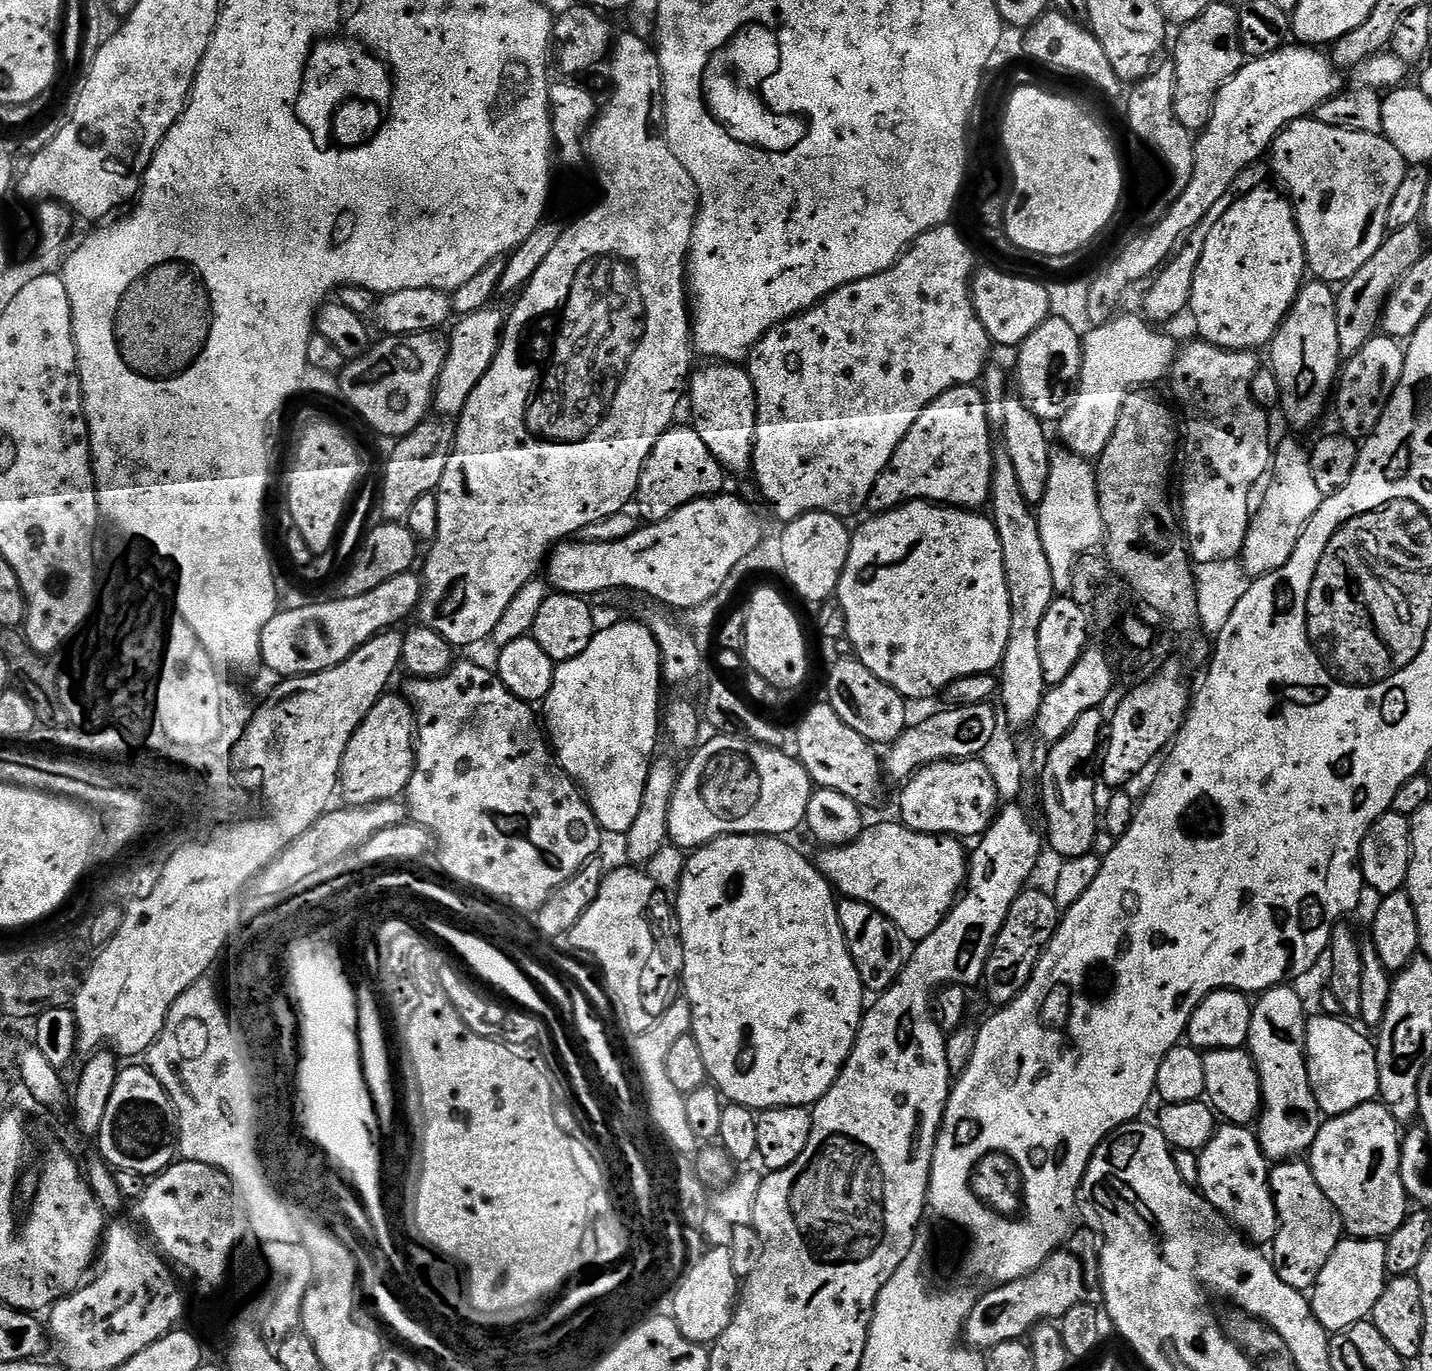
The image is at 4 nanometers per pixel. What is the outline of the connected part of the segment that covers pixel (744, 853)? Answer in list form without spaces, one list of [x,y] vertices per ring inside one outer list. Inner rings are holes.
[[[720,836],[695,849],[685,859],[680,886],[674,892],[676,916],[680,919],[678,927],[681,930],[679,951],[684,952],[682,996],[692,1008],[690,1035],[698,1042],[698,1050],[702,1050],[702,1062],[706,1062],[708,1080],[720,1091],[725,1101],[741,1104],[757,1113],[767,1112],[769,1108],[815,1106],[840,1077],[866,1011],[866,989],[858,978],[854,958],[850,958],[848,943],[840,925],[837,893],[819,867],[813,861],[811,864],[798,849],[791,848],[788,842],[778,836]]]

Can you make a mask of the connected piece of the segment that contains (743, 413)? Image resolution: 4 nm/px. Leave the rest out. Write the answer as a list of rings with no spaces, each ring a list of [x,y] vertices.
[[[712,362],[704,368],[693,371],[686,389],[686,404],[692,407],[690,426],[706,442],[706,450],[714,454],[725,473],[752,471],[752,451],[754,450],[754,434],[756,433],[756,391],[747,367],[737,366],[732,362]]]

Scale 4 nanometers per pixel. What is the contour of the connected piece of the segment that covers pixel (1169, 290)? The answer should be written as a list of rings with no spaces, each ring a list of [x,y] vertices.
[[[1257,162],[1246,166],[1246,170],[1242,170],[1242,174],[1234,178],[1234,182],[1230,182],[1230,190],[1226,190],[1226,194],[1222,194],[1222,198],[1214,202],[1213,208],[1206,213],[1206,218],[1198,222],[1198,226],[1188,233],[1171,259],[1155,273],[1154,279],[1147,285],[1149,286],[1148,293],[1144,296],[1144,309],[1142,309],[1143,315],[1153,325],[1164,326],[1160,324],[1168,324],[1175,316],[1185,315],[1190,302],[1190,290],[1194,286],[1194,270],[1198,270],[1198,262],[1202,262],[1202,250],[1206,250],[1206,238],[1210,238],[1210,230],[1214,230],[1214,226],[1218,226],[1222,218],[1226,218],[1226,210],[1230,210],[1234,202],[1238,202],[1243,196],[1253,192],[1255,188],[1261,187],[1267,181],[1264,180],[1267,176],[1270,176],[1267,163]]]

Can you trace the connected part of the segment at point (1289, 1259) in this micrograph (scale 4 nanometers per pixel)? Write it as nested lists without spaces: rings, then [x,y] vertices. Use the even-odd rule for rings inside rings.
[[[1300,1158],[1277,1163],[1271,1169],[1268,1181],[1272,1187],[1276,1213],[1280,1219],[1280,1229],[1277,1230],[1270,1245],[1272,1265],[1278,1278],[1282,1278],[1282,1282],[1286,1282],[1286,1286],[1307,1293],[1315,1286],[1316,1275],[1322,1270],[1322,1266],[1326,1266],[1326,1262],[1330,1262],[1330,1254],[1334,1254],[1334,1250],[1340,1245],[1340,1241],[1345,1235],[1344,1223],[1340,1221],[1340,1216],[1336,1213],[1336,1207],[1332,1205],[1330,1198],[1326,1198],[1326,1194],[1322,1194],[1322,1186],[1318,1186],[1318,1182],[1314,1178],[1311,1163]]]

